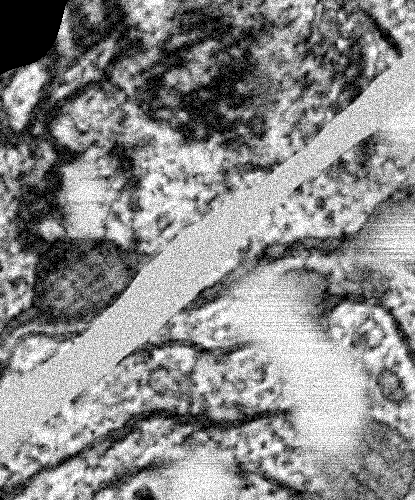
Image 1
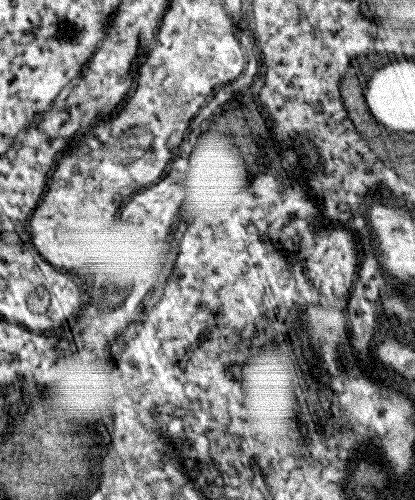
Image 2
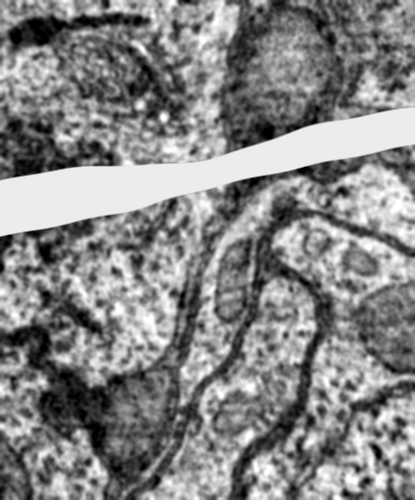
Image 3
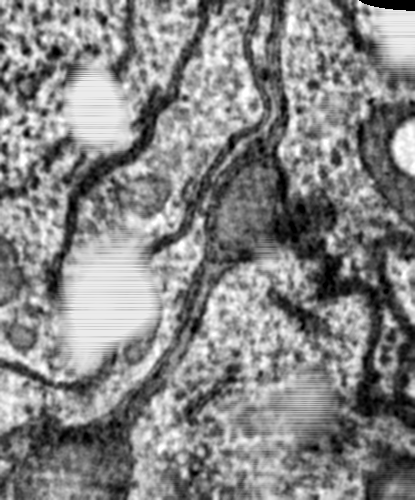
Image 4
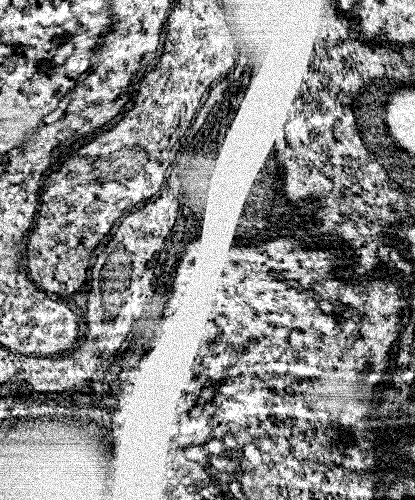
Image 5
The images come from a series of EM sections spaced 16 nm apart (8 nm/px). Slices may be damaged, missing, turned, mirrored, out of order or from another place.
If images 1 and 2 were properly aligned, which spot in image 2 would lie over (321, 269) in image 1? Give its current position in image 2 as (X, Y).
(110, 317)

